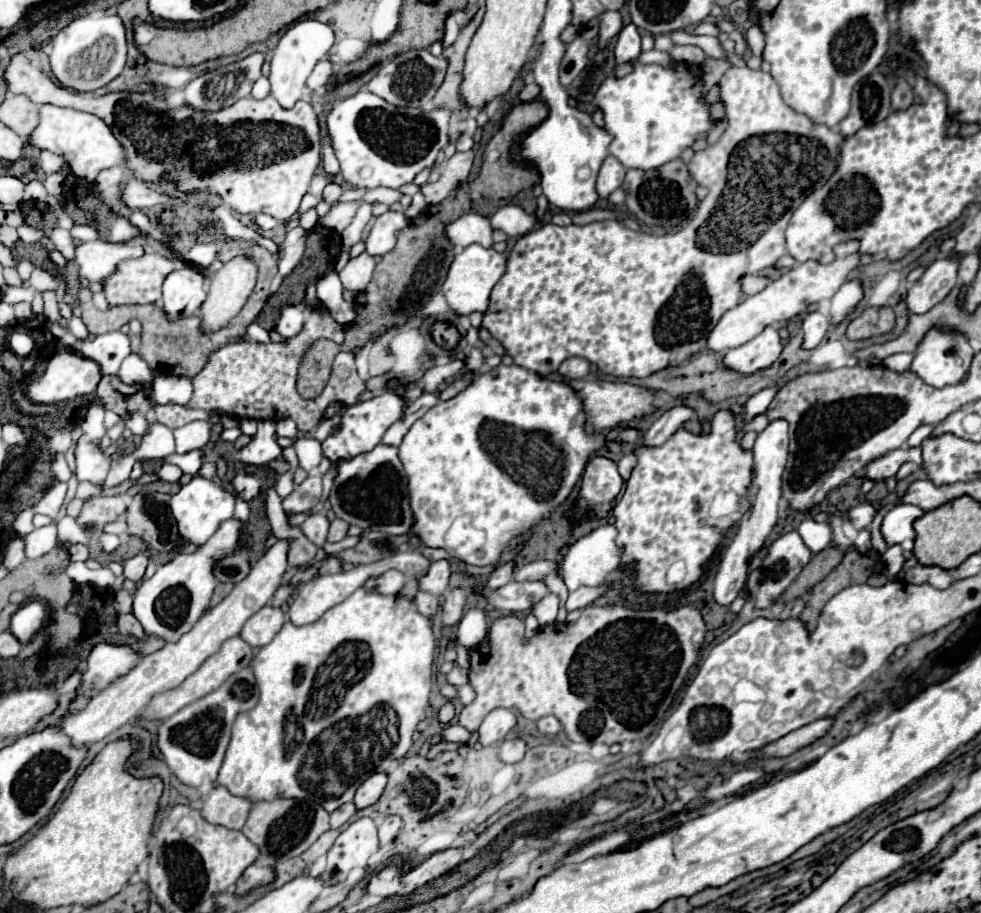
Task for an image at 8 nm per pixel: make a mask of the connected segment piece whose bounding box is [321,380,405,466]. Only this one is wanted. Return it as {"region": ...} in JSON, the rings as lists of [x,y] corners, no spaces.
{"region":[[[391,380],[387,392],[383,392],[383,394],[371,398],[371,400],[359,402],[359,404],[355,404],[355,406],[351,406],[351,408],[347,408],[347,412],[341,416],[341,422],[339,422],[337,432],[329,434],[329,436],[321,442],[323,456],[325,456],[333,466],[335,466],[337,462],[347,462],[349,458],[355,458],[355,456],[359,456],[359,454],[363,454],[363,452],[373,450],[373,448],[381,442],[385,430],[387,430],[393,422],[397,422],[397,420],[403,416],[405,400],[401,400],[399,394],[395,392],[395,388],[399,388],[399,386],[403,386],[399,380]]]}

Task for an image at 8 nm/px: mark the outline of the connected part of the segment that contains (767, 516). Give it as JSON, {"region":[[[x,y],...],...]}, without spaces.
{"region":[[[775,420],[771,422],[763,432],[759,432],[755,446],[753,446],[753,480],[747,492],[749,500],[749,510],[743,514],[739,520],[739,530],[731,544],[725,548],[715,582],[713,582],[713,598],[721,606],[729,606],[737,594],[743,590],[745,580],[747,580],[747,566],[751,556],[763,546],[765,538],[771,534],[773,526],[777,524],[777,508],[781,502],[781,474],[785,468],[787,460],[787,446],[789,446],[789,436],[787,436],[787,422],[785,420]]]}

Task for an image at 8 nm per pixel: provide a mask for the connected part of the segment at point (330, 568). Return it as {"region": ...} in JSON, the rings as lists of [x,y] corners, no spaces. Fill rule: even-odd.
{"region":[[[327,558],[319,562],[319,574],[333,574],[333,572],[341,572],[341,562],[337,558]]]}

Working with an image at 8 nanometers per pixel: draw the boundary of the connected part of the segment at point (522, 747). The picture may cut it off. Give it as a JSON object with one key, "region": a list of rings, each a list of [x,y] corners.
{"region":[[[521,738],[503,740],[499,744],[499,758],[507,764],[513,764],[513,762],[519,762],[525,756],[525,750],[527,750],[527,744]]]}

